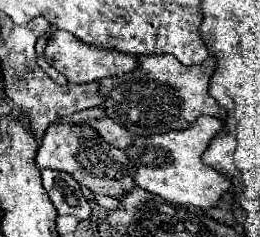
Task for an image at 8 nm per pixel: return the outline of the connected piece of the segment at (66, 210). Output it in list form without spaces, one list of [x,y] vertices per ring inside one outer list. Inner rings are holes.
[[[44,169],[42,171],[42,185],[48,191],[48,197],[50,197],[52,205],[56,207],[58,215],[76,215],[78,219],[86,219],[90,215],[90,205],[84,199],[80,185],[68,173]],[[68,197],[74,197],[78,201],[78,205],[76,207],[68,205]]]

